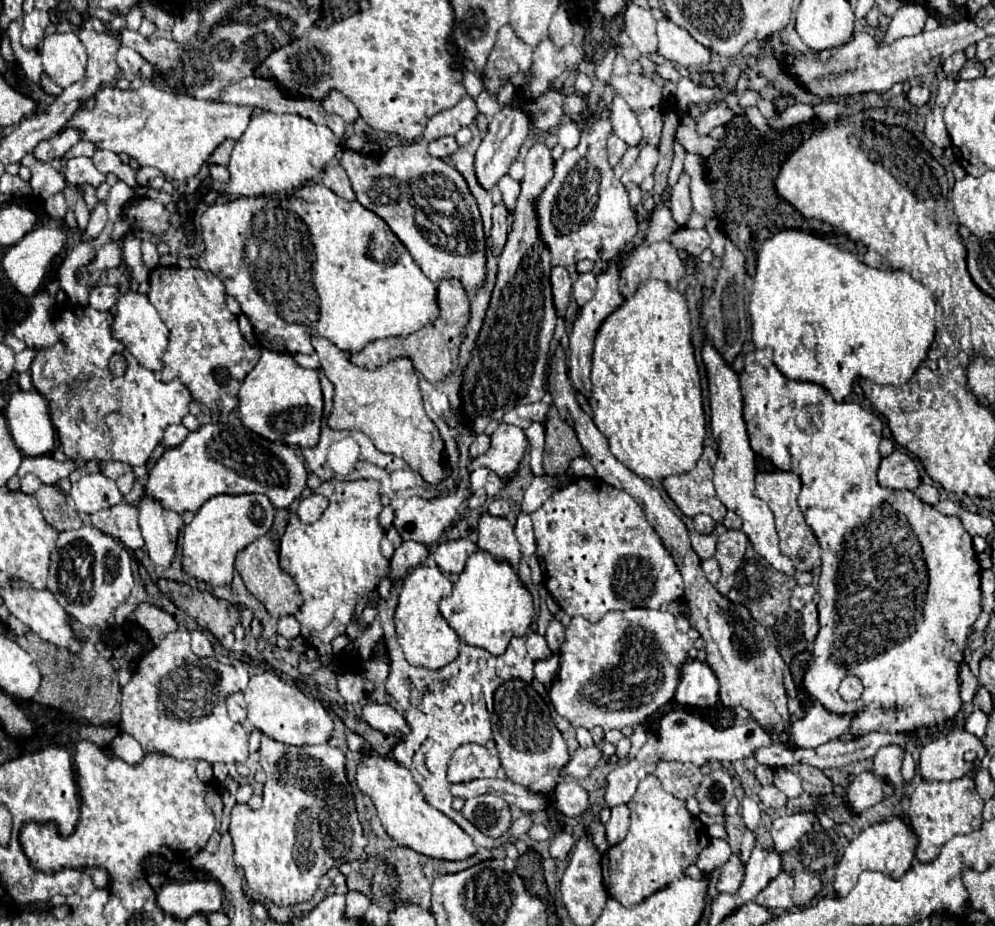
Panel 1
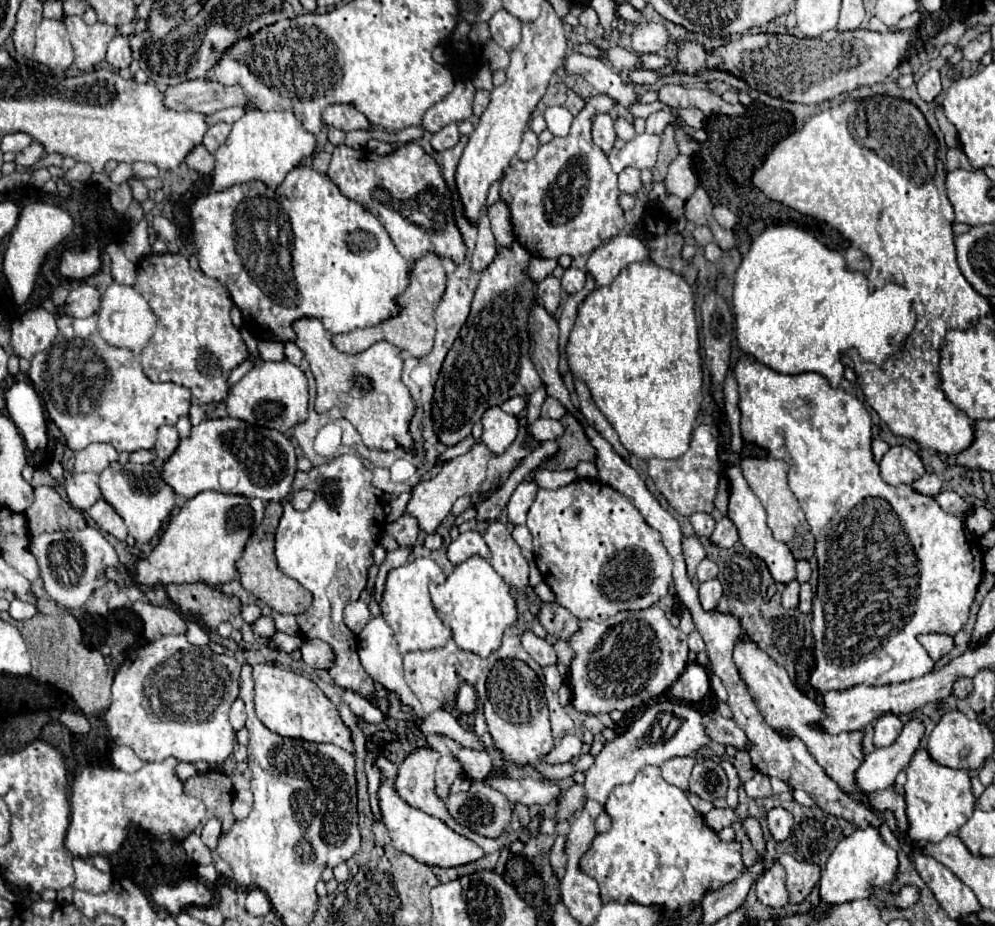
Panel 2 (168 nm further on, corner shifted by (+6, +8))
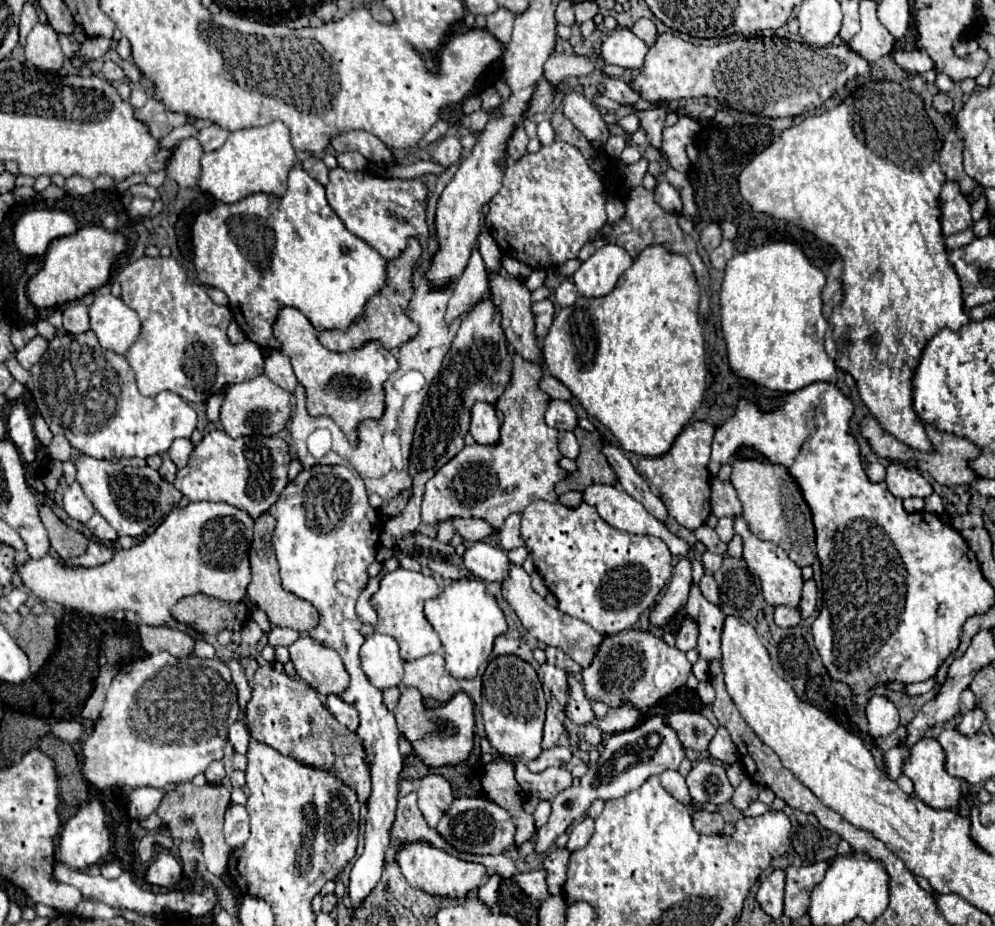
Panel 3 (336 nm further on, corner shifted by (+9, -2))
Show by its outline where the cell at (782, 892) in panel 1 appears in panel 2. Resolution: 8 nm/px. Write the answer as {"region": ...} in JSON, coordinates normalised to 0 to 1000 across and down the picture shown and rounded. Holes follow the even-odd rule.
{"region":[[[777,933],[759,955],[759,963],[763,974],[769,978],[775,978],[779,983],[785,983],[793,976],[793,965],[789,959],[789,937],[785,933]]]}

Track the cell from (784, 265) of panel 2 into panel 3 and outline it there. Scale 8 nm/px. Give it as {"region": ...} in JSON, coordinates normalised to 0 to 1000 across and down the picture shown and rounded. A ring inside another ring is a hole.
{"region":[[[774,261],[732,281],[724,313],[724,341],[732,393],[742,408],[780,423],[800,423],[818,413],[840,413],[840,395],[828,380],[832,348],[826,341],[824,315],[830,298],[814,285],[808,272],[794,261]]]}

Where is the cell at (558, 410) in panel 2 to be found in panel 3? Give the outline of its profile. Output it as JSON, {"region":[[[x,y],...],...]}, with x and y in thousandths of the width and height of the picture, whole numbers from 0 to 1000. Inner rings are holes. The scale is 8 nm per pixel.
{"region":[[[555,432],[553,441],[549,445],[549,458],[559,464],[579,464],[581,447],[573,434]]]}

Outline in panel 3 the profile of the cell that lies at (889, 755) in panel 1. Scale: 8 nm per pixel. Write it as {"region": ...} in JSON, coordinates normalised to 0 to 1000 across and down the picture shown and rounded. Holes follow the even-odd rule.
{"region":[[[874,752],[868,767],[876,795],[892,795],[903,786],[903,765],[890,752]]]}

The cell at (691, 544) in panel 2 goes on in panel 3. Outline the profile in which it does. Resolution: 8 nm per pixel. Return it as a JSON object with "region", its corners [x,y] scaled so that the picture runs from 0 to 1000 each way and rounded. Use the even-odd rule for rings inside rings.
{"region":[[[683,603],[683,607],[677,613],[677,622],[671,631],[671,637],[653,659],[651,672],[655,676],[669,676],[669,672],[689,652],[693,631],[695,631],[695,609],[691,603]]]}

